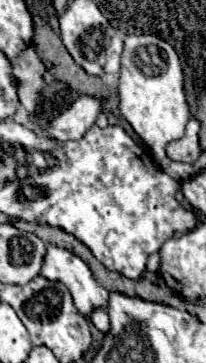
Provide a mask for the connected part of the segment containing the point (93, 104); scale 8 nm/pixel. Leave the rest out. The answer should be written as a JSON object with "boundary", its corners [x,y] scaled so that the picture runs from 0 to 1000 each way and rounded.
{"boundary":[[[388,264],[320,309],[301,309],[252,342],[223,347],[272,386],[388,386],[437,347],[466,342],[485,309],[505,309],[515,270],[495,264]]]}

